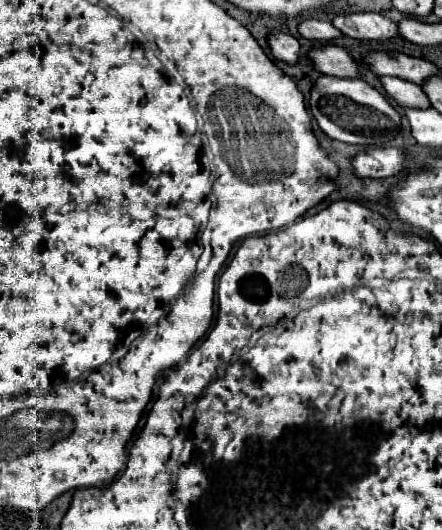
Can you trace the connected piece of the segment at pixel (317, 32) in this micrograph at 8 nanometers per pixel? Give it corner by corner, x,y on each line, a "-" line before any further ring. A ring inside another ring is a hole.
304,20
298,26
298,32
306,38
306,40
318,40
318,42
330,42
334,38
342,38
342,32
332,24
332,22
324,22
324,20

